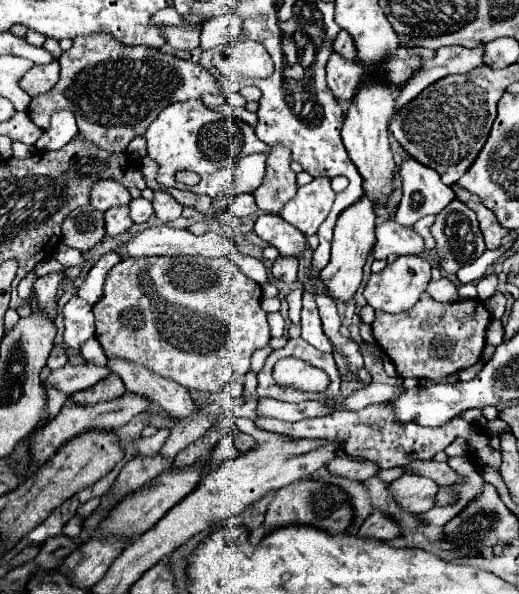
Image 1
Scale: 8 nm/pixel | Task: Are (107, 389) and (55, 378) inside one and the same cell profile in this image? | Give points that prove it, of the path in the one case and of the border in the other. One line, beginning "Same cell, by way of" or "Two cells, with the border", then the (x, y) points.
Two cells, with the border (70, 397), (73, 393), (88, 389), (95, 385), (95, 383), (106, 379), (112, 372)

